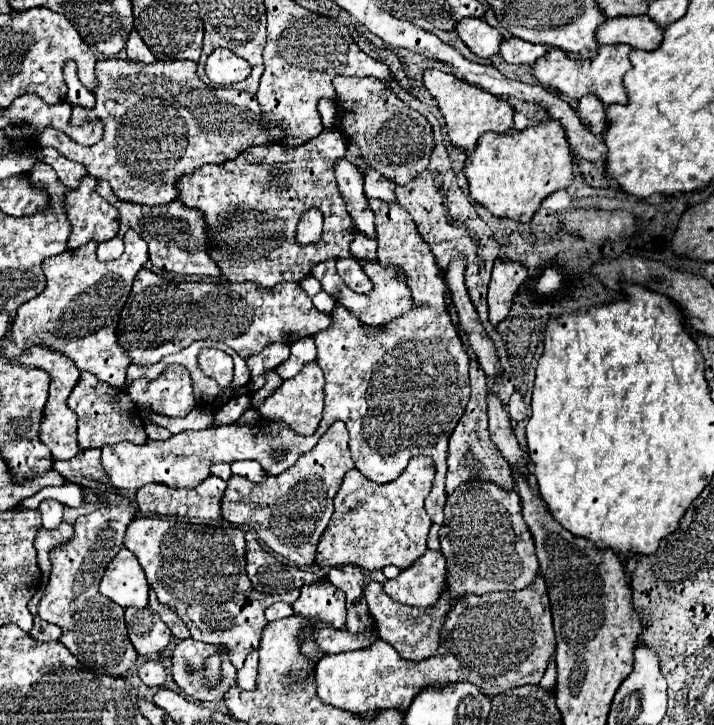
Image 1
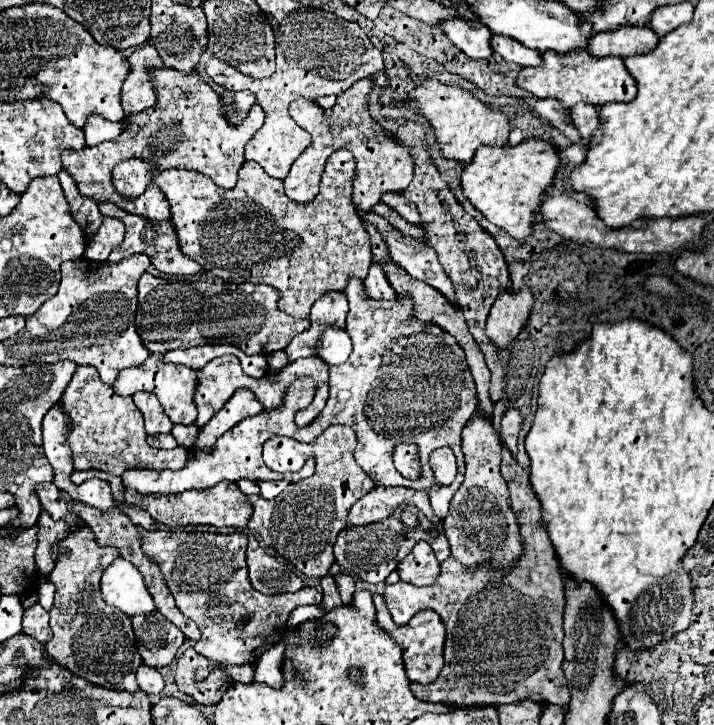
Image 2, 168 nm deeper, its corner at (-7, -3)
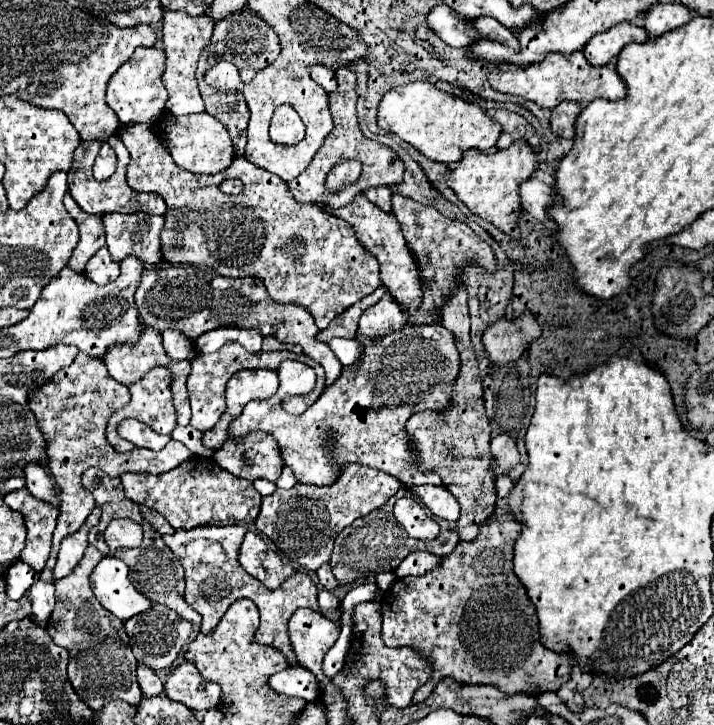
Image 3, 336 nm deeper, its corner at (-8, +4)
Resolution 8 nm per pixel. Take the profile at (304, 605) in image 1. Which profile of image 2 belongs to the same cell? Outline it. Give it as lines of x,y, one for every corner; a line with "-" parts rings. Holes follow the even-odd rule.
326,575
326,577
322,577
322,607
324,609
332,609
332,607
338,607
340,603
342,603
342,599
340,599
340,595
338,595
338,587
336,587
336,583
334,583
334,577
332,575

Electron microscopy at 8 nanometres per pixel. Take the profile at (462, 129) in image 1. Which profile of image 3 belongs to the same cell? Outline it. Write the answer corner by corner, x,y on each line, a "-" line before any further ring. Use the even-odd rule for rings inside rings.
427,80
409,82
405,86
389,90
379,104
377,124
383,130
389,130
397,134
401,140
415,146
427,158
445,164
459,162
463,152
469,148
479,148
479,150
495,148
503,130
501,124
495,122
477,104
467,102
459,96
451,96
435,88

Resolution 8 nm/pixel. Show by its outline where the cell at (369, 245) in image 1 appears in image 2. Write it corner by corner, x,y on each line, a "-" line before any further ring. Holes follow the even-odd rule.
372,263
368,271
368,279
364,281
366,293
370,299
396,299
396,291
392,291
388,279
384,279
384,271
380,271
380,263

